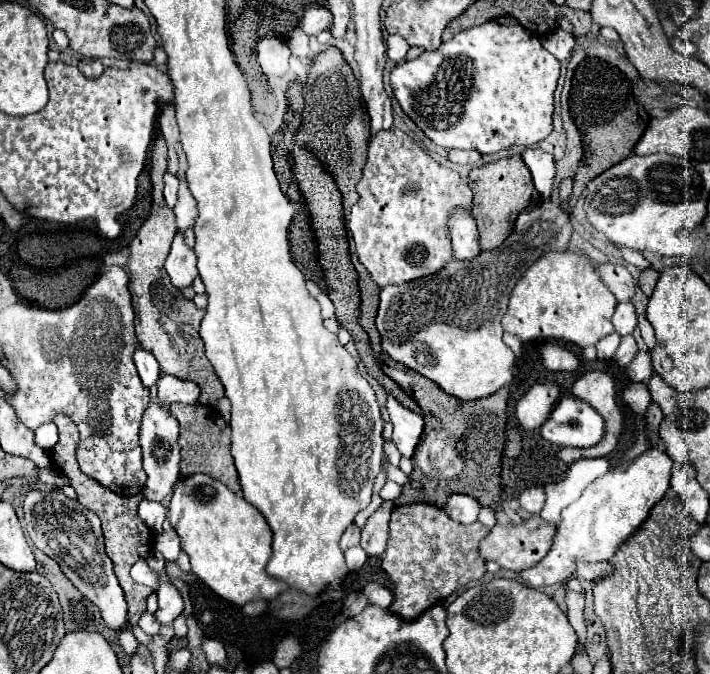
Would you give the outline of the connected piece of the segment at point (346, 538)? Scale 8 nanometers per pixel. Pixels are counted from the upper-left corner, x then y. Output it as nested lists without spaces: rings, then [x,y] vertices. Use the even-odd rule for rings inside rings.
[[[351,524],[351,526],[345,530],[343,538],[341,538],[341,548],[343,548],[343,550],[347,550],[349,546],[359,544],[359,540],[361,540],[361,530],[359,530],[355,524]]]

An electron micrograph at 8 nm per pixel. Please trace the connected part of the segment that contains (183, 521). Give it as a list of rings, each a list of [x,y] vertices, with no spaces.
[[[193,474],[177,482],[169,508],[149,500],[139,504],[139,516],[155,534],[162,530],[163,518],[167,514],[171,518],[171,526],[181,536],[181,550],[189,556],[193,574],[217,596],[241,606],[245,616],[261,614],[263,602],[257,598],[273,600],[279,592],[289,588],[265,572],[271,558],[271,528],[267,520],[255,506],[245,502],[243,496],[231,492],[219,480],[207,474]]]

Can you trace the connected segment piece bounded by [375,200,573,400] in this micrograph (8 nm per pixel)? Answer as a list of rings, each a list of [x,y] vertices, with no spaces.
[[[549,200],[535,210],[519,214],[511,236],[499,248],[491,252],[481,252],[473,260],[451,260],[445,268],[431,276],[423,276],[407,284],[391,284],[381,288],[381,304],[375,322],[381,334],[383,352],[387,352],[395,362],[427,376],[429,380],[439,384],[447,394],[453,394],[461,400],[485,398],[497,392],[499,388],[511,384],[515,354],[501,340],[501,318],[505,316],[509,294],[515,288],[517,280],[523,276],[523,272],[531,264],[535,264],[543,254],[567,250],[571,234],[573,226],[569,222],[569,214]]]

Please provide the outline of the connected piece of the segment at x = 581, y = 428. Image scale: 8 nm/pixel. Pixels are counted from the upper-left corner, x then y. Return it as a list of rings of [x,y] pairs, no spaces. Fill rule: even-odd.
[[[565,396],[559,400],[559,404],[555,406],[555,410],[551,412],[549,420],[541,426],[541,436],[555,444],[555,446],[575,446],[575,448],[591,448],[593,444],[597,444],[603,438],[603,418],[595,412],[595,408],[591,408],[589,404],[583,404],[581,400],[575,400],[573,396]]]

